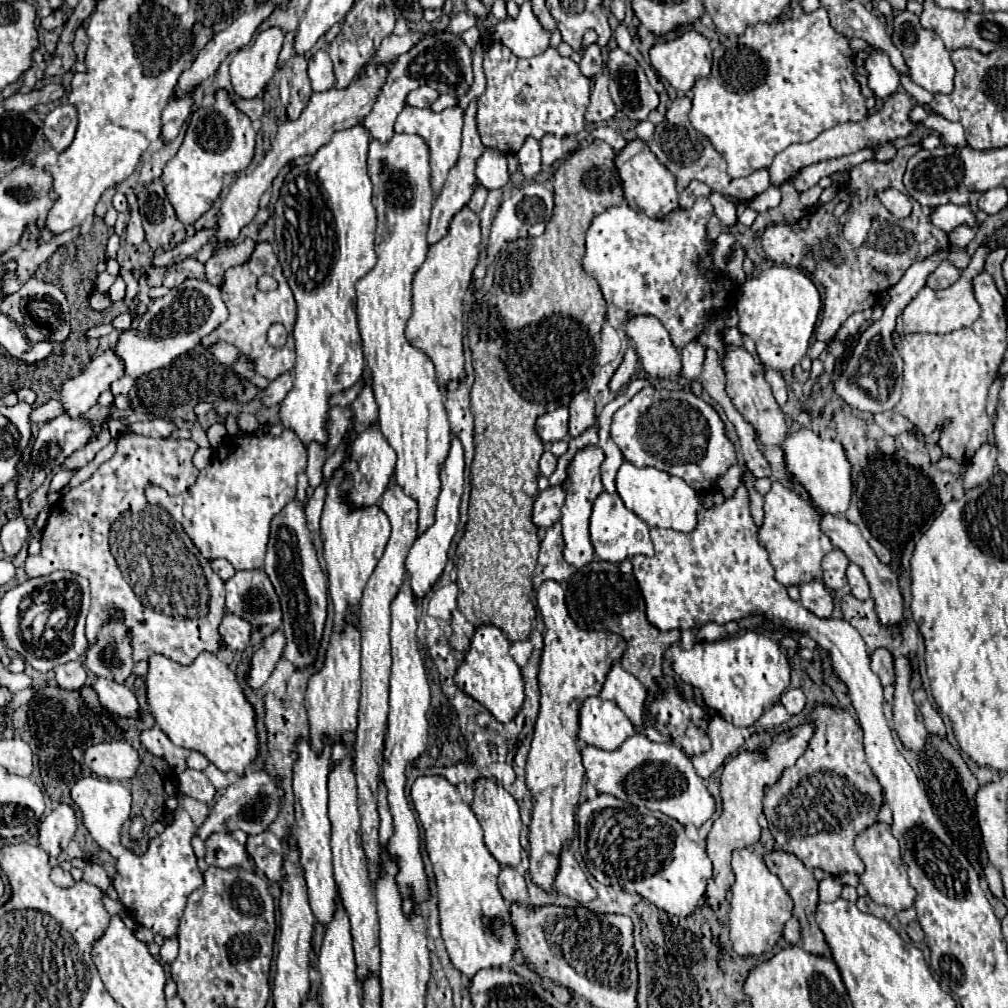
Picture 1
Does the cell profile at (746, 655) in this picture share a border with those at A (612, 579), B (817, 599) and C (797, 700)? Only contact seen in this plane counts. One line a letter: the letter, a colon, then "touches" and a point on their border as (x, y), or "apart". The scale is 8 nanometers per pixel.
A: touches (667, 648)
B: apart
C: touches (783, 694)

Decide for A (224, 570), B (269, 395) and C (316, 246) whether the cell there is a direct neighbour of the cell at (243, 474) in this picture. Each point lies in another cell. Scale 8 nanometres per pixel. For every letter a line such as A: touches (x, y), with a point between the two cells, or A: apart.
A: touches (226, 560)
B: apart
C: touches (296, 434)

